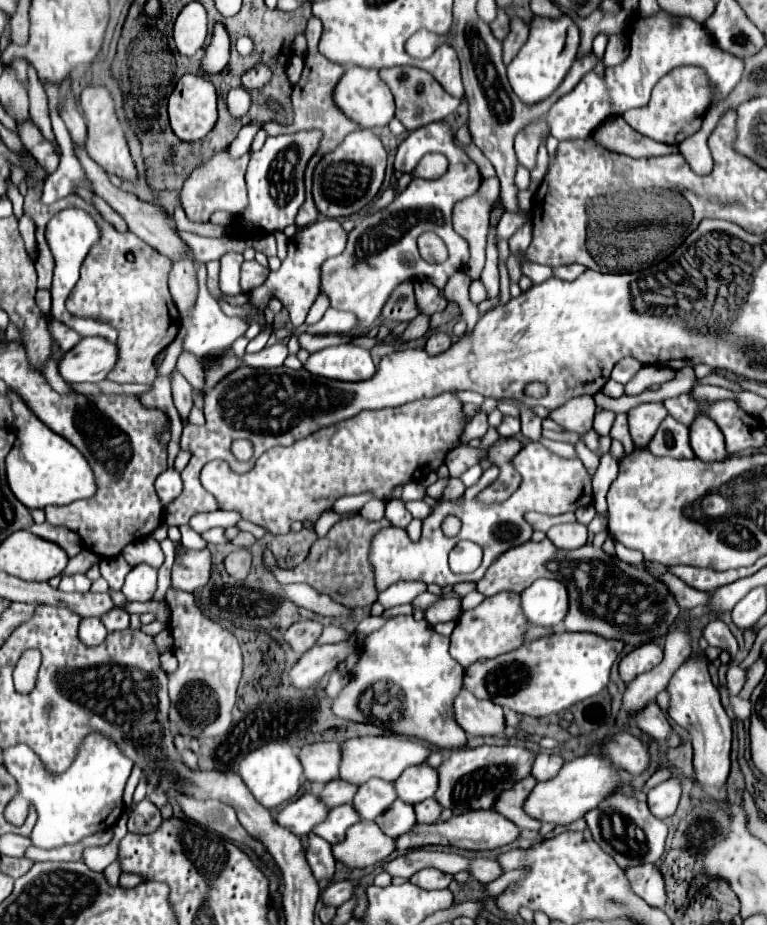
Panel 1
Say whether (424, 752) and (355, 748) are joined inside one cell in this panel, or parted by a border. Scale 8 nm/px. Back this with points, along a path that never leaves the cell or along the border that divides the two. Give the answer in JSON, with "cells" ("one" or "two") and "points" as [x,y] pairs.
{"cells":"one","points":[[388,754]]}

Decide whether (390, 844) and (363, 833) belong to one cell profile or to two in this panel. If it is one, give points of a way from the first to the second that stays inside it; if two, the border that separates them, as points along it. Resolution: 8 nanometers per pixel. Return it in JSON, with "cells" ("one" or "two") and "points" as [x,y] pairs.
{"cells":"one","points":[[375,844]]}

